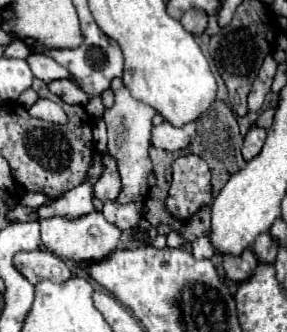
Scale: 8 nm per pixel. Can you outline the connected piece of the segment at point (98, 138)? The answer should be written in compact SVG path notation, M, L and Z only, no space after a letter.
M99 119L93 128L93 141L96 149L104 153L107 148L107 127L103 119Z

